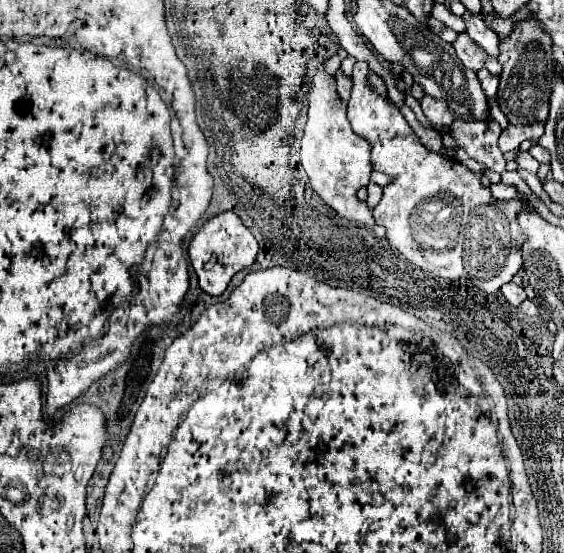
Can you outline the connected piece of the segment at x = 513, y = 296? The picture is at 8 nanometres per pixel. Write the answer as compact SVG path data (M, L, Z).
M513 281L507 283L507 285L503 285L503 287L501 287L501 293L503 293L503 297L505 297L511 305L515 305L515 307L527 297L525 291L523 291L523 287L521 287L521 285L515 285Z

